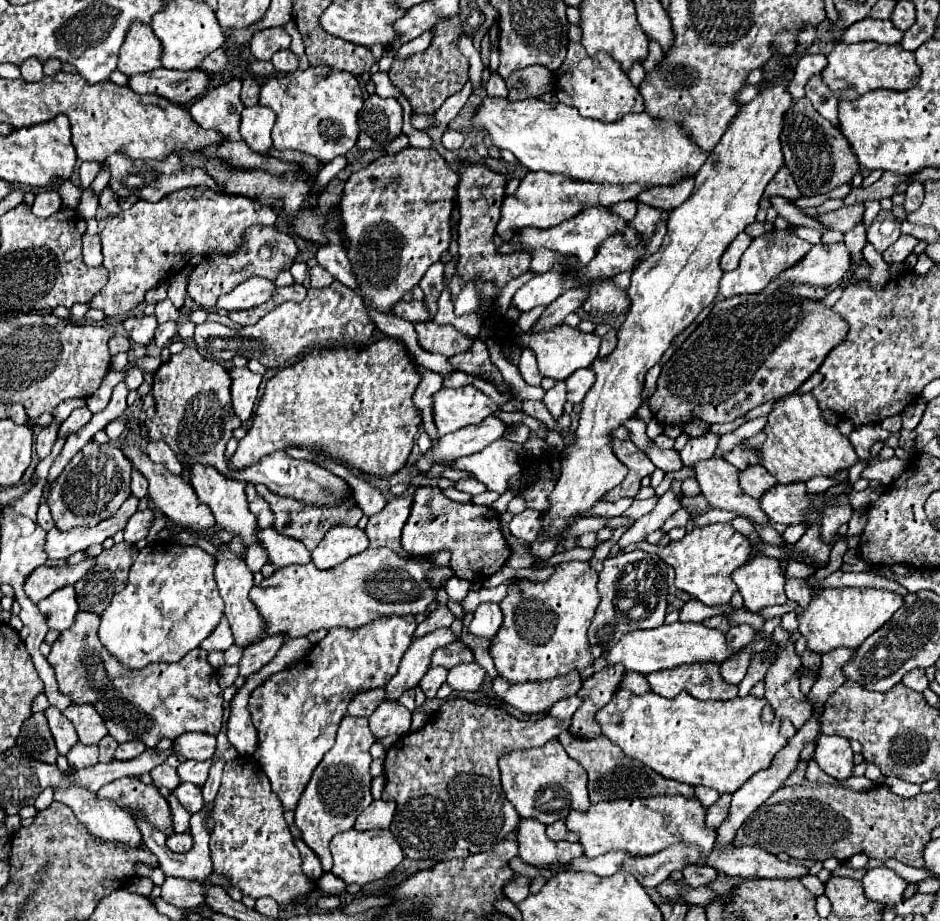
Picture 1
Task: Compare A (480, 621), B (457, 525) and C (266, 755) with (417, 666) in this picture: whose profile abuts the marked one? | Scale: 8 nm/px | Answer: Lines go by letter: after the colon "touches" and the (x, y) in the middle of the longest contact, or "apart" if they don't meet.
A: apart
B: apart
C: touches (399, 663)

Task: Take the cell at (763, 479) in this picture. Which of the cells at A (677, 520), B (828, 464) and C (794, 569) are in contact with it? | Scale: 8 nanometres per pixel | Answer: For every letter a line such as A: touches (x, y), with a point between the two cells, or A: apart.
A: apart
B: touches (769, 472)
C: apart

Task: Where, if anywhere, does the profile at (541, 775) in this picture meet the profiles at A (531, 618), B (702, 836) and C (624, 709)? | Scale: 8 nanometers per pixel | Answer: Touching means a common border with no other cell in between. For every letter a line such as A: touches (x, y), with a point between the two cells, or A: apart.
A: apart
B: touches (576, 809)
C: apart

